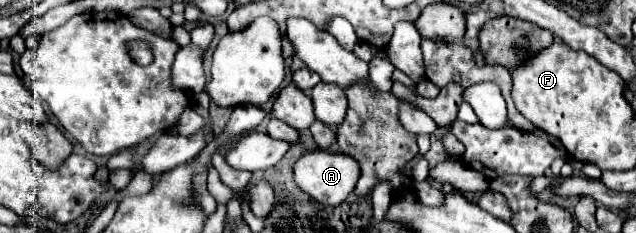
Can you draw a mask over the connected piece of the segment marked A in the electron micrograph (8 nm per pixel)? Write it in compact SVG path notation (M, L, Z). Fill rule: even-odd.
M317 150L317 152L305 154L295 164L295 182L297 182L297 186L303 192L307 192L311 198L315 198L319 204L325 204L325 206L341 204L353 192L353 188L359 180L359 174L361 174L361 168L359 168L357 160L347 156L347 154L341 154L341 152Z

